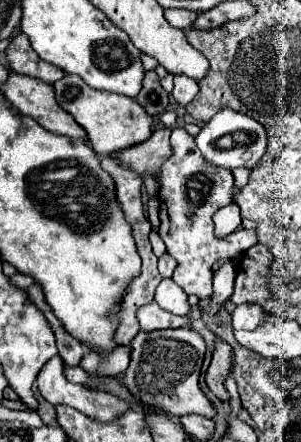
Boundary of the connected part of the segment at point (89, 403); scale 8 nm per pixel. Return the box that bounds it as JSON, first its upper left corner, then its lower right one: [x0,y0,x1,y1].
[37,355,131,423]

